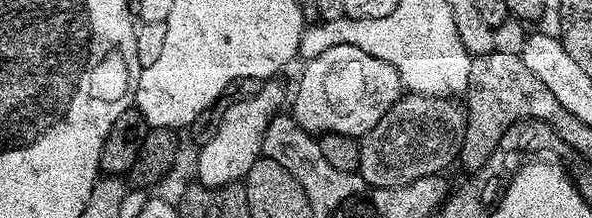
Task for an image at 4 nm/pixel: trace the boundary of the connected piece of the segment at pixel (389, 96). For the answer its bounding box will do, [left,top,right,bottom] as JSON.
[292,45,404,139]

